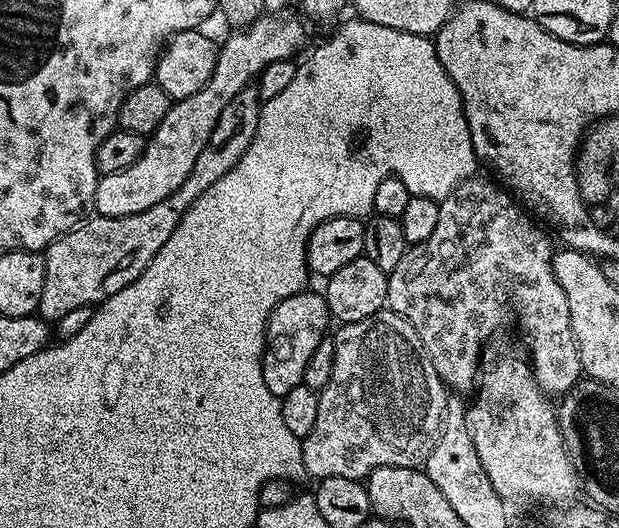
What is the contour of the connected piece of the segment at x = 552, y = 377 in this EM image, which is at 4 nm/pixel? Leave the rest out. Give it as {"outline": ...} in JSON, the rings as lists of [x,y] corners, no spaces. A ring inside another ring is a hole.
{"outline":[[[481,175],[469,177],[465,183],[457,185],[450,192],[450,196],[442,198],[440,219],[436,223],[436,231],[432,231],[432,235],[424,243],[409,246],[405,255],[400,259],[400,263],[396,263],[396,267],[388,275],[386,304],[389,312],[408,319],[408,323],[412,323],[412,327],[416,327],[416,335],[420,335],[420,343],[424,343],[424,351],[428,351],[428,359],[432,359],[432,367],[436,367],[436,375],[440,375],[442,384],[455,394],[466,395],[466,392],[469,394],[475,388],[480,376],[480,358],[484,352],[484,346],[491,340],[489,337],[505,323],[509,313],[518,320],[518,325],[522,328],[523,335],[526,336],[524,345],[528,350],[528,360],[534,367],[534,377],[538,380],[538,386],[542,388],[543,393],[547,395],[567,393],[583,376],[583,371],[580,363],[580,351],[572,331],[572,319],[568,315],[568,299],[554,274],[555,246],[550,246],[550,237],[545,233],[547,230],[501,184],[491,181],[485,181]]]}

